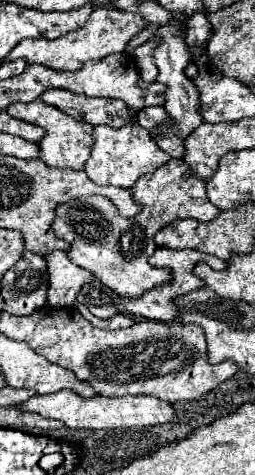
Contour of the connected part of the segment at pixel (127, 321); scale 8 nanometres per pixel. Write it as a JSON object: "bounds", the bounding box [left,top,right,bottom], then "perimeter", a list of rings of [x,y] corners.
{"bounds":[75,304,135,330],"perimeter":[[[75,304],[75,308],[77,308],[93,326],[99,326],[99,328],[115,330],[115,328],[125,328],[125,326],[135,324],[135,320],[133,320],[131,316],[127,316],[127,314],[115,314],[115,316],[111,316],[111,318],[107,318],[107,320],[101,320],[101,318],[95,318],[95,316],[93,316],[85,306],[81,306],[81,304]]]}

